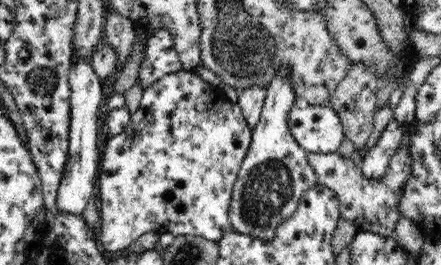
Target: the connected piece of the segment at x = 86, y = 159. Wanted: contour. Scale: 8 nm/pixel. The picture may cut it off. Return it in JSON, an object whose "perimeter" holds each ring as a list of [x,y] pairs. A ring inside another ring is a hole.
{"perimeter":[[[78,59],[78,63],[71,65],[68,77],[71,95],[71,120],[69,125],[68,157],[60,179],[56,196],[56,211],[59,215],[81,215],[86,209],[92,195],[96,193],[96,181],[100,157],[98,157],[98,109],[102,99],[102,81],[92,69],[88,59]]]}

